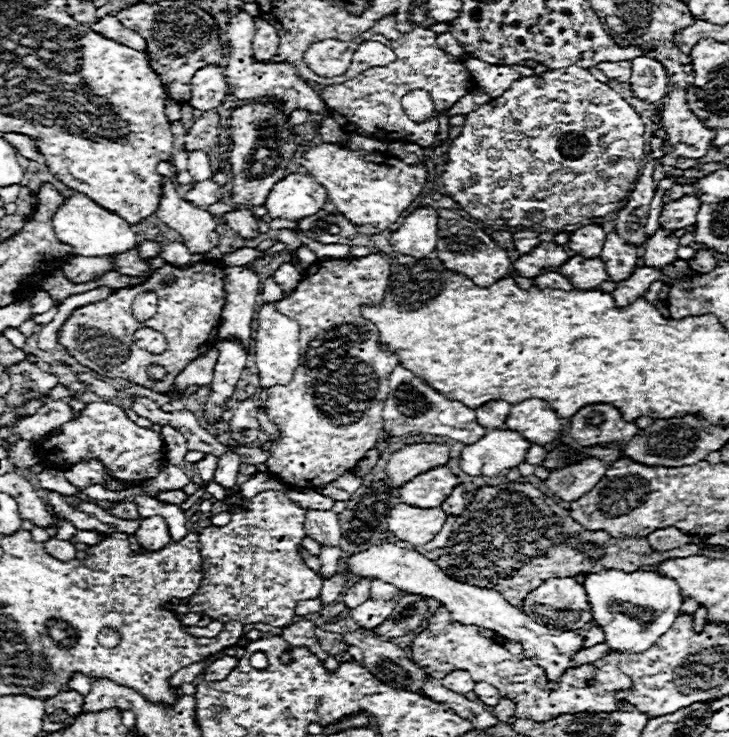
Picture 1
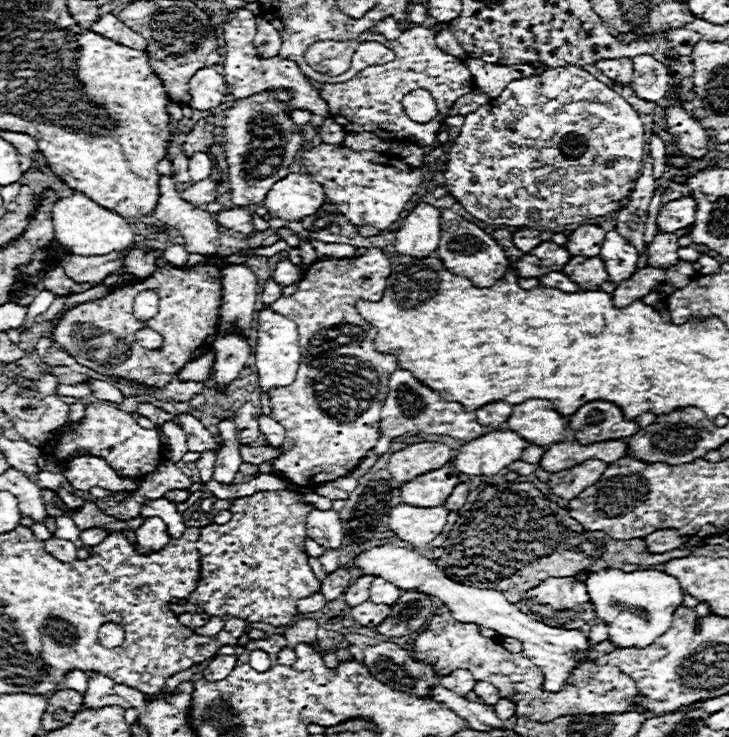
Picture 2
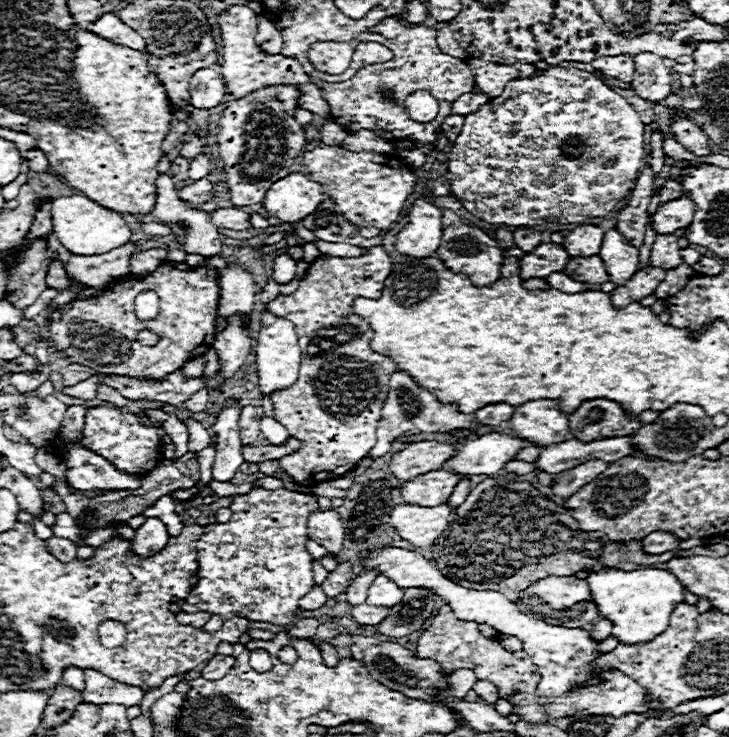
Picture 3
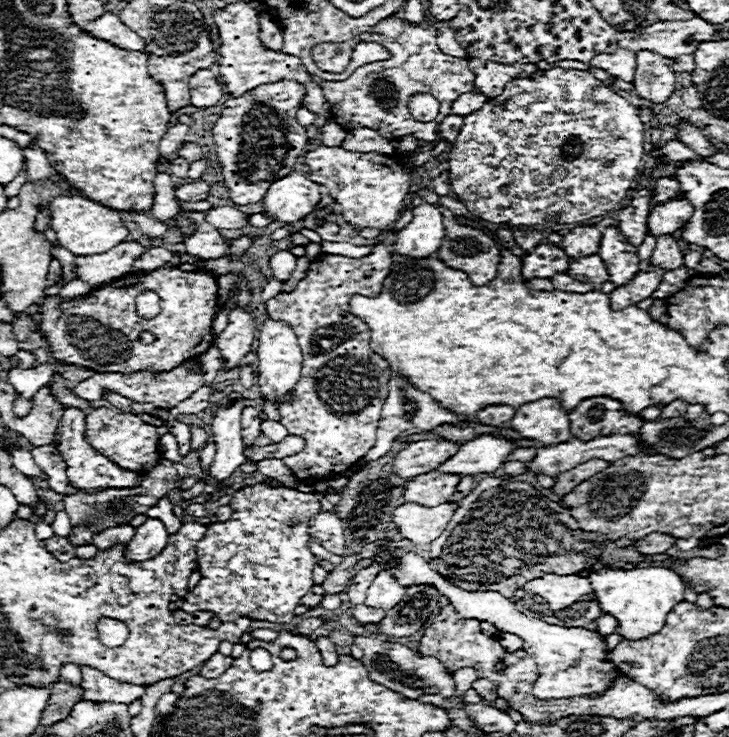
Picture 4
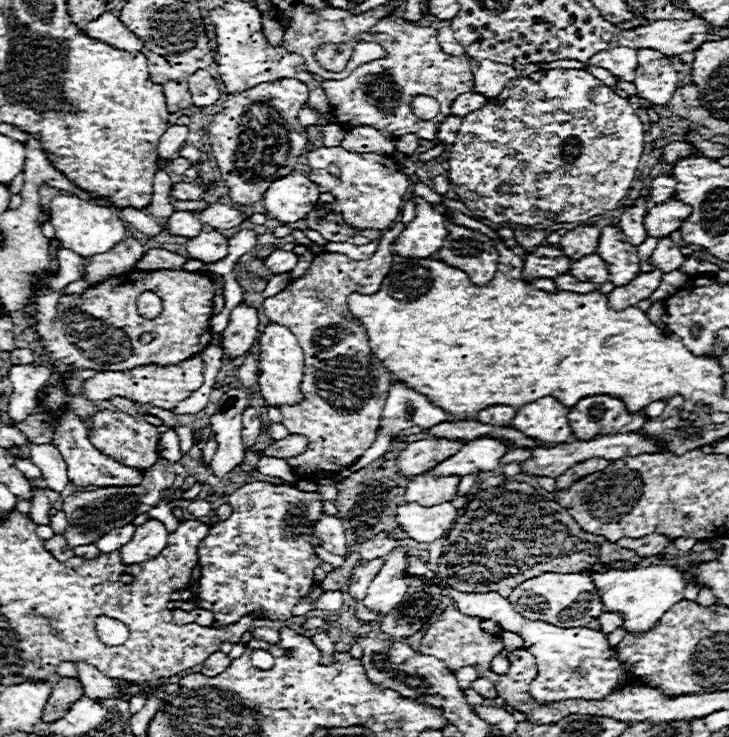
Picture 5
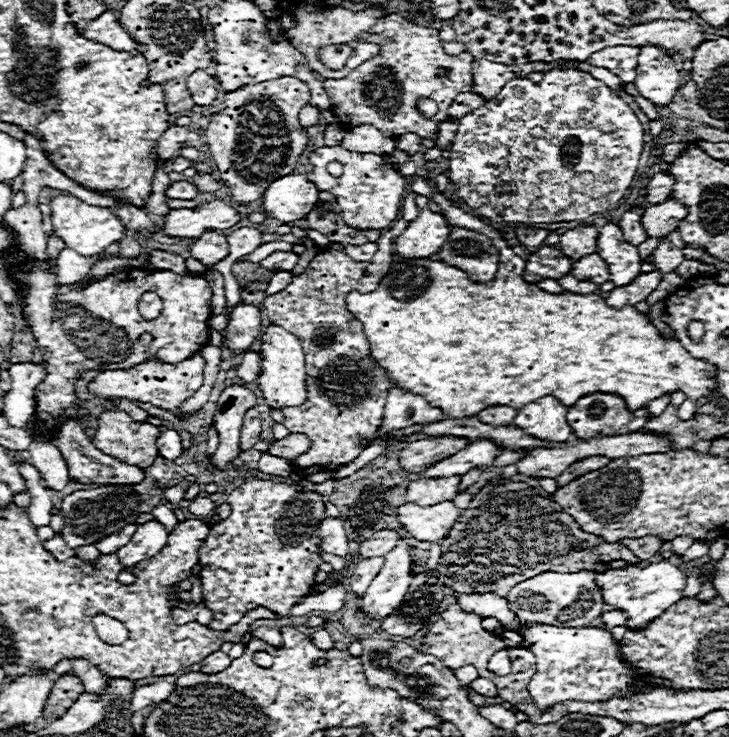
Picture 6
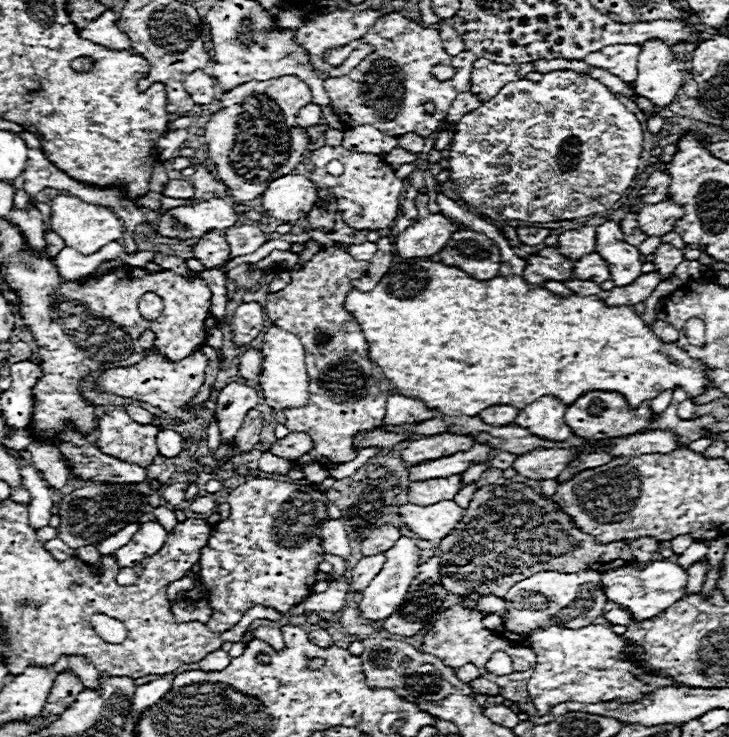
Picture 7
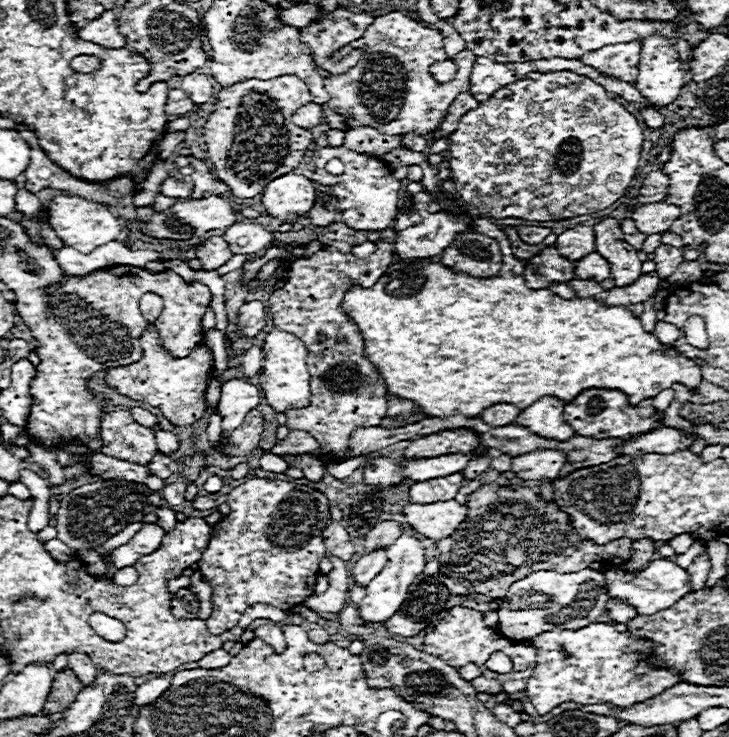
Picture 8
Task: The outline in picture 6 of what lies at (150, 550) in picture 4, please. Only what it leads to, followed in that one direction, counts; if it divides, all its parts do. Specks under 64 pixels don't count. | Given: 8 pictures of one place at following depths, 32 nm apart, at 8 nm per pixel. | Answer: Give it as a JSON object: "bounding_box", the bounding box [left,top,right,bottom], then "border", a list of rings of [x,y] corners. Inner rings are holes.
{"bounding_box":[116,520,168,568],"border":[[[150,520],[146,524],[140,524],[132,540],[126,546],[122,546],[116,554],[120,556],[120,562],[126,568],[132,568],[132,564],[156,556],[166,546],[166,538],[168,530],[158,520]]]}

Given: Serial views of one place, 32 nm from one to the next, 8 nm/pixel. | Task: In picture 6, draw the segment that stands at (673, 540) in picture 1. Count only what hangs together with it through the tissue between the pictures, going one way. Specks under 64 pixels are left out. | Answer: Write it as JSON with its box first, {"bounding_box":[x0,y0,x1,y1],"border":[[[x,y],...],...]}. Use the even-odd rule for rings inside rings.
{"bounding_box":[620,534,664,560],"border":[[[650,534],[650,536],[644,536],[644,538],[624,538],[624,540],[620,540],[620,544],[630,548],[640,560],[648,560],[650,556],[660,552],[660,548],[664,546],[664,540]]]}

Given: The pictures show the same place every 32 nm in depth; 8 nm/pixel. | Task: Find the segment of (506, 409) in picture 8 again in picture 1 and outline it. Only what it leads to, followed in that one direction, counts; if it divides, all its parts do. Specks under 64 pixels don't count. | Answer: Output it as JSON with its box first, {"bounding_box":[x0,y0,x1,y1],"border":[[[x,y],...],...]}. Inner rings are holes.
{"bounding_box":[476,400,510,428],"border":[[[492,400],[492,402],[486,402],[484,406],[476,408],[476,420],[480,426],[484,428],[502,428],[504,426],[504,420],[510,412],[510,404],[508,402],[502,402],[502,400]]]}

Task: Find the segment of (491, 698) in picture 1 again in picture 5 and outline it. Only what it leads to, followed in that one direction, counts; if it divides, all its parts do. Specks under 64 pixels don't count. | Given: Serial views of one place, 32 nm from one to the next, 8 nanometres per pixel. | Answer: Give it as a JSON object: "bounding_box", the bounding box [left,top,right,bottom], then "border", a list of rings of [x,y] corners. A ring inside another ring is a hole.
{"bounding_box":[472,678,498,698],"border":[[[486,678],[474,680],[474,682],[472,682],[472,688],[474,688],[482,698],[496,698],[496,696],[498,696],[494,684],[492,684],[490,680],[486,680]]]}

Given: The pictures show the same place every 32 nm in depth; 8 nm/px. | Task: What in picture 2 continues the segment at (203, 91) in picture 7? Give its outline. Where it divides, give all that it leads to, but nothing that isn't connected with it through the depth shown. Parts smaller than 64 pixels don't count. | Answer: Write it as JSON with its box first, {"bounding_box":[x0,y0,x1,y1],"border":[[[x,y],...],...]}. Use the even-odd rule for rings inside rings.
{"bounding_box":[188,66,226,110],"border":[[[206,66],[200,68],[192,80],[190,80],[190,102],[188,106],[196,108],[196,110],[210,110],[222,104],[224,96],[226,96],[226,82],[224,76],[214,68],[214,66]]]}

